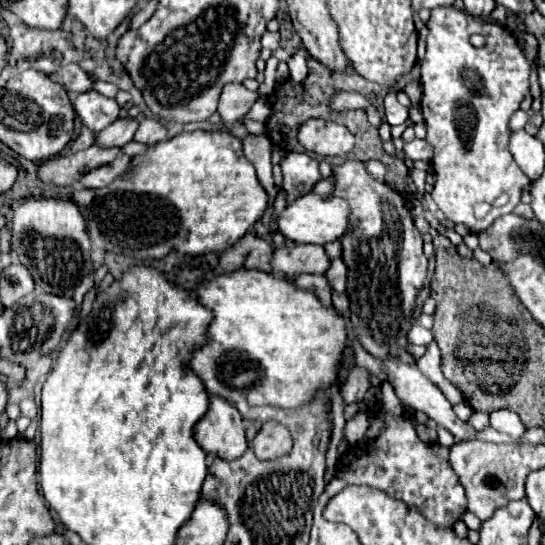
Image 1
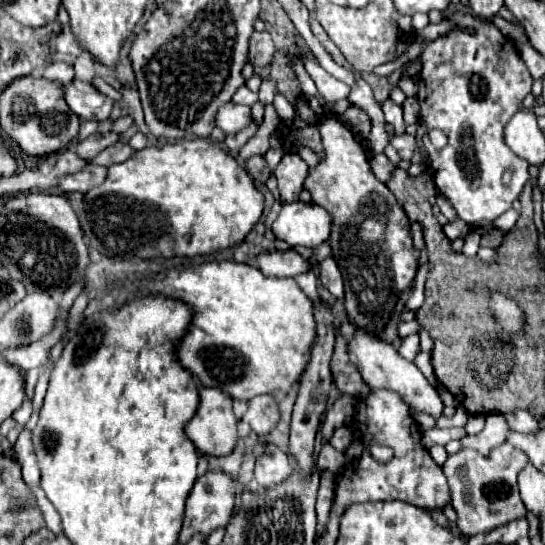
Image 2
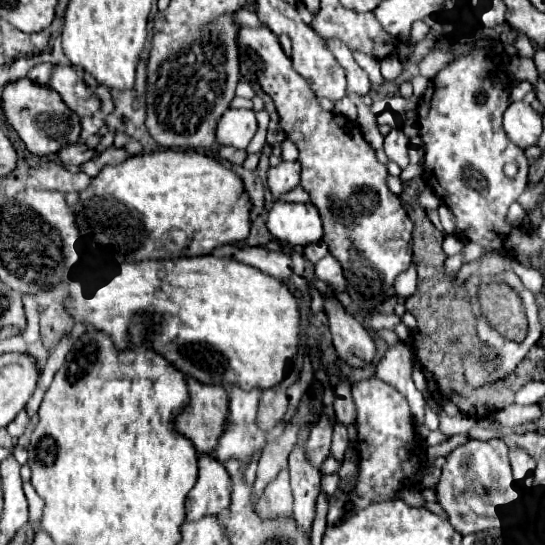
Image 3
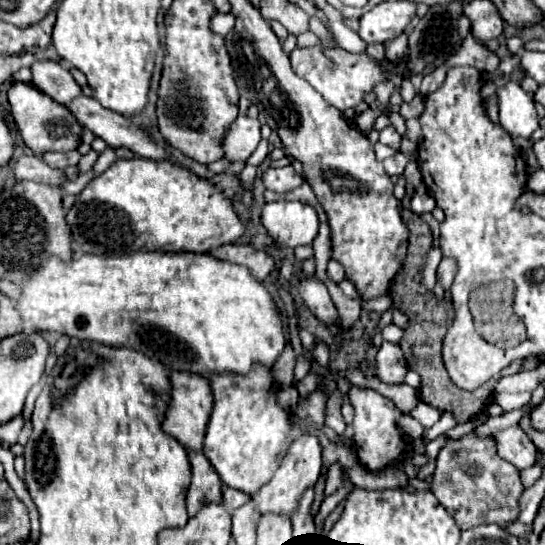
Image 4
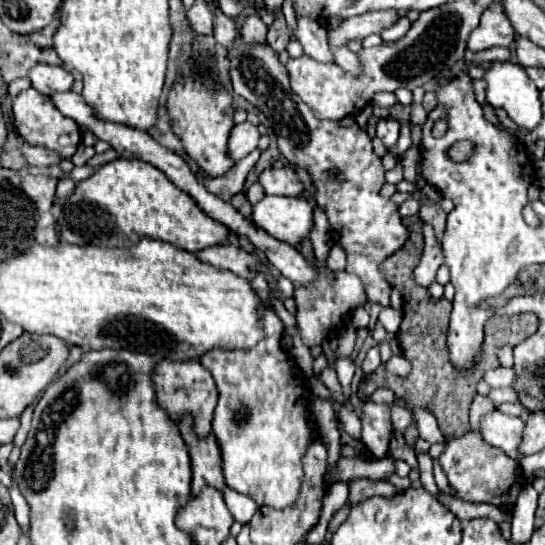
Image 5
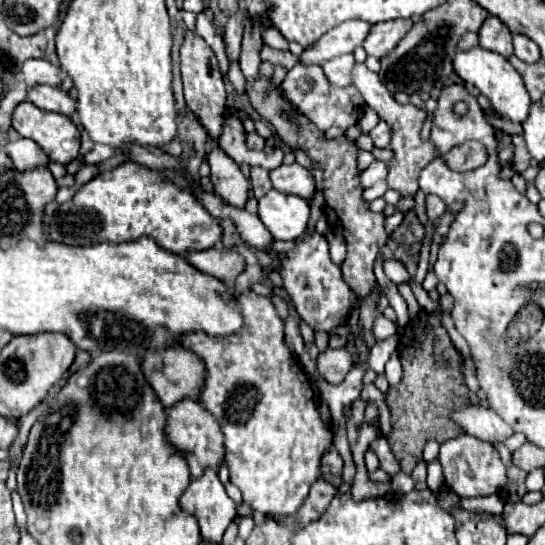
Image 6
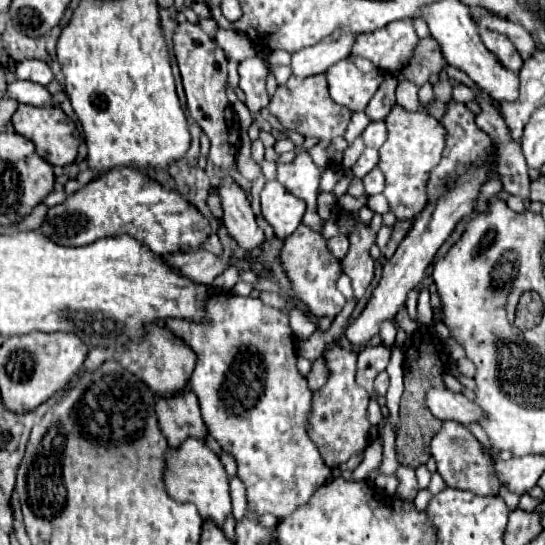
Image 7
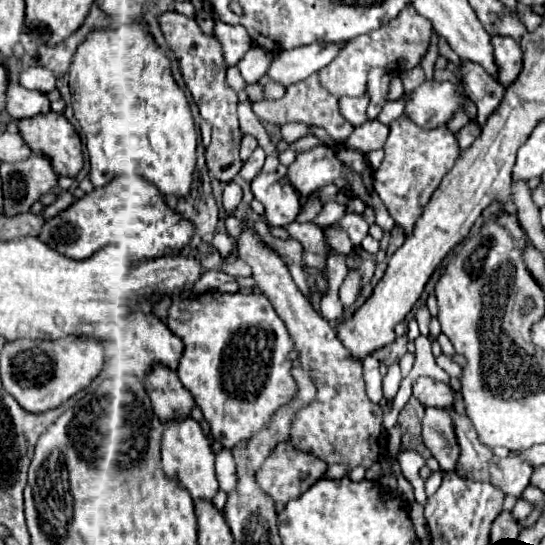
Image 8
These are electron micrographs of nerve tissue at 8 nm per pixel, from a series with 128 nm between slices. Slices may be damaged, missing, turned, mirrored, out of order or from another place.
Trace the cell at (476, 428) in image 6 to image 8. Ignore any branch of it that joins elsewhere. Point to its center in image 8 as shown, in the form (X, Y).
(433, 393)

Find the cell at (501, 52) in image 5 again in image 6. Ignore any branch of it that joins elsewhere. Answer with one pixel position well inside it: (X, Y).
(538, 78)

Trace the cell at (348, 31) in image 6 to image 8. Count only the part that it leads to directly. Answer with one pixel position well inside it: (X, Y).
(290, 66)

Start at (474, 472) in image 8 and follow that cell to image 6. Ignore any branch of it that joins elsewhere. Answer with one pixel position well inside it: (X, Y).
(529, 457)

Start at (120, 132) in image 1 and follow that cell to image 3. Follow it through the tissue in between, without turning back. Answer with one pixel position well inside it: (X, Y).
(77, 154)

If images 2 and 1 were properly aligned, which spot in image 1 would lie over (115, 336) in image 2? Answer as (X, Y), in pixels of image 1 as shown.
(117, 339)

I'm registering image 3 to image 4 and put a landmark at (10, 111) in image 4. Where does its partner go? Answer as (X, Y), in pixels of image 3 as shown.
(12, 114)

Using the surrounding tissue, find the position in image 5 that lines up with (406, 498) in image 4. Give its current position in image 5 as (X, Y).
(405, 505)

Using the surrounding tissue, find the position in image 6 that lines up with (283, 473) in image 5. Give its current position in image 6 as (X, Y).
(284, 469)

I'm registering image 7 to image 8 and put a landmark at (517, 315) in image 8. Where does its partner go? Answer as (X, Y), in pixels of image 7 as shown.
(520, 315)

